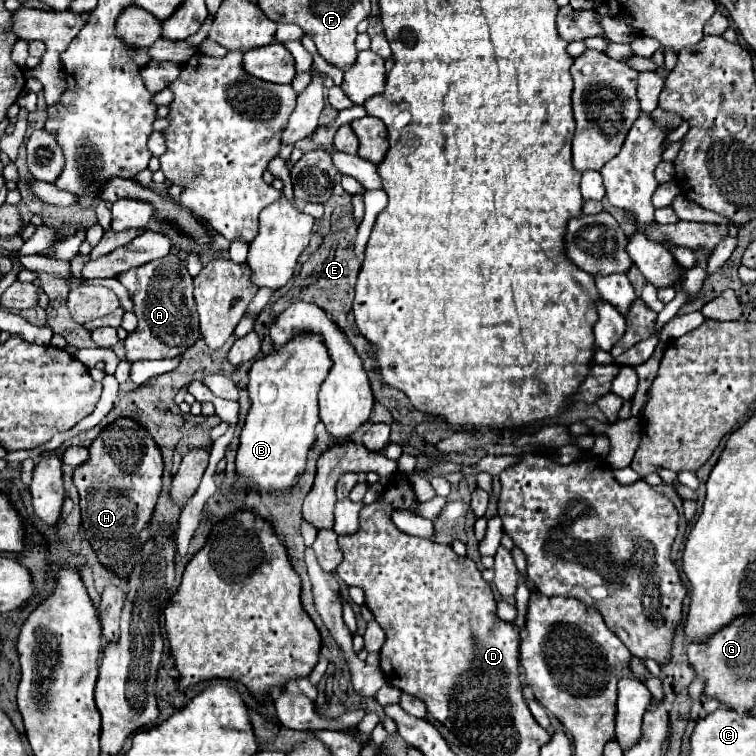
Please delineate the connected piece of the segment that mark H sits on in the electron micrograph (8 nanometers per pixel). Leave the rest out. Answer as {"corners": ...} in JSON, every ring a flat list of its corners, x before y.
{"corners":[[121,419,103,429,89,447,89,461,73,471,73,483,81,497,81,523,99,563,129,581,135,563,141,557,139,535,149,525,159,491,163,459,155,441,133,419]]}

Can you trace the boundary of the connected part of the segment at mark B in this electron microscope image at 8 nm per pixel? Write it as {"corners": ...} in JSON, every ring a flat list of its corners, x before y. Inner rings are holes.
{"corners":[[297,333,297,337,293,337,285,347,281,349,273,349,269,355,265,355,263,359,257,359,249,371,249,397,251,397,251,411,247,415,247,421,243,425,243,431,241,431,241,445,239,445,239,451,237,451,237,481,241,483,239,485,239,491,243,491,241,487,257,487,259,491,271,491,271,493,283,493,285,489,289,489,291,485,295,485,295,481,303,475,305,471,305,463,307,463,307,451,311,449,311,445,315,443,315,427,317,423,321,421,319,419,319,409,317,409,317,393,319,393,319,387,323,383,323,379,327,377,329,369,333,367,333,361,331,361,331,355,325,347,325,343,321,341,321,335,317,333]]}

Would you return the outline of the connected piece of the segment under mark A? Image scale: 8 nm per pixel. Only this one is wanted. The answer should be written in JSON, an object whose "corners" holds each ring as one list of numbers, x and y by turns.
{"corners":[[169,253,149,265,129,269,129,273,123,273,117,279,129,289,135,303,135,315,139,319,137,331,125,339,129,361,179,357,195,345,199,339,199,321,193,299,193,279,177,255]]}

